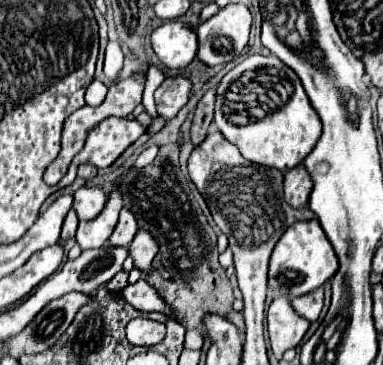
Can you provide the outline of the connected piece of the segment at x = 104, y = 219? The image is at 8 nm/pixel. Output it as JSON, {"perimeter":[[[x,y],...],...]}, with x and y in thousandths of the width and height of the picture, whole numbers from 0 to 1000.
{"perimeter":[[[305,488],[300,499],[305,504],[295,510],[295,521],[285,532],[285,548],[279,548],[274,570],[264,575],[264,586],[248,603],[206,608],[196,658],[217,685],[264,679],[300,630],[300,614],[311,603],[311,575],[321,570],[321,542],[316,542],[316,526],[311,526],[311,499],[316,493]]]}

